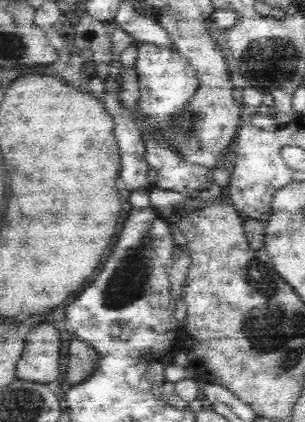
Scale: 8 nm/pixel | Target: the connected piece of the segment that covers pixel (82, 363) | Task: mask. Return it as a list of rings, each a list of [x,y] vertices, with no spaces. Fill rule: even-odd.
[[[76,335],[65,337],[64,345],[67,347],[67,353],[69,354],[66,381],[75,385],[91,373],[91,369],[97,363],[97,352],[93,351],[93,348]]]

